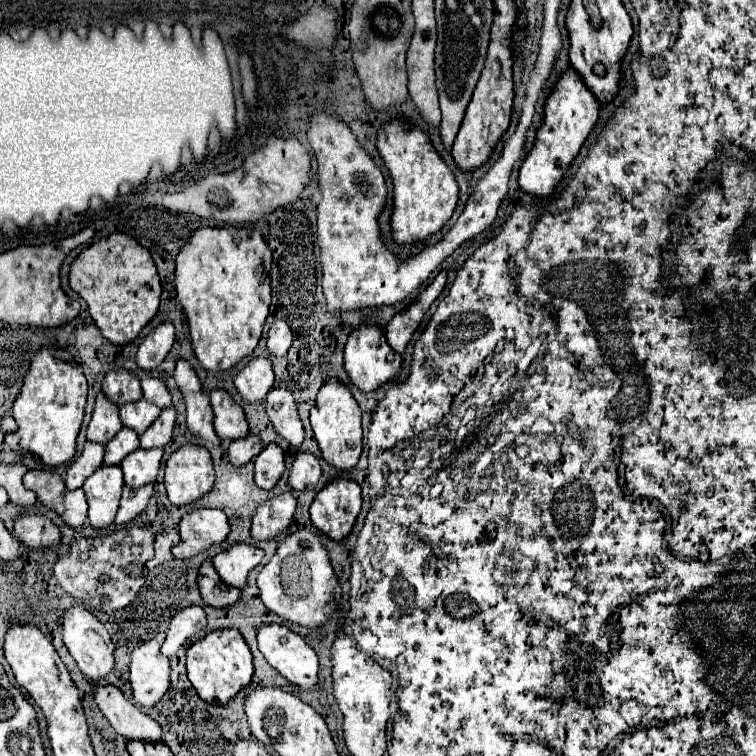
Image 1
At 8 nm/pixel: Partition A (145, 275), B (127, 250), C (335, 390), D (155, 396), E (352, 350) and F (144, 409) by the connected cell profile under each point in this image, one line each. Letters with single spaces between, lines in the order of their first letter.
A B
C
D
E
F

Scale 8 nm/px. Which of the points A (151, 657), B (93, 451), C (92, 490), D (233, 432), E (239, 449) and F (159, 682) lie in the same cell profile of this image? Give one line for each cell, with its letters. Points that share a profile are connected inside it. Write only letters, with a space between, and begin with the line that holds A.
A F
B
C
D
E

